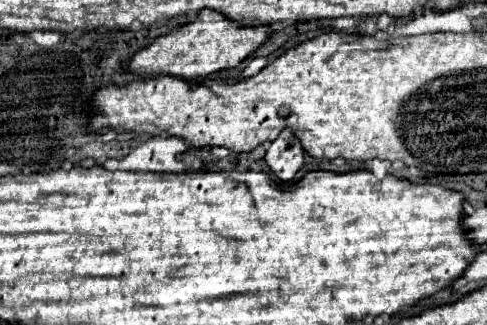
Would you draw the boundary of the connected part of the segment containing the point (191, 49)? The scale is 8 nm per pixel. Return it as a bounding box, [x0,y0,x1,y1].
[127,9,269,81]

